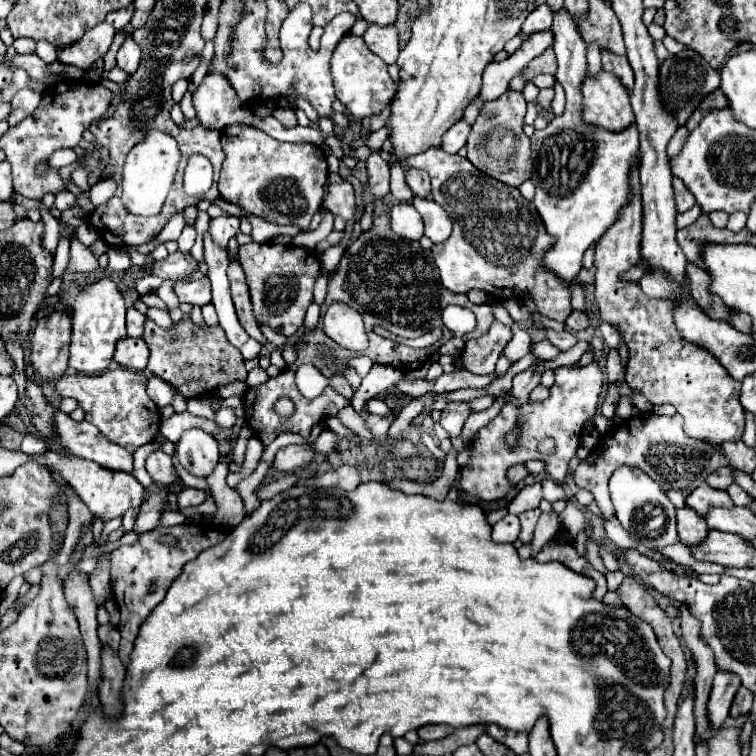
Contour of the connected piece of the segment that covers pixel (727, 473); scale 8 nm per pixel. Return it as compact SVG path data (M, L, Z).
M722 468L714 474L710 474L710 480L706 480L712 488L718 488L718 490L726 490L730 484L734 484L734 474L732 474L732 468Z

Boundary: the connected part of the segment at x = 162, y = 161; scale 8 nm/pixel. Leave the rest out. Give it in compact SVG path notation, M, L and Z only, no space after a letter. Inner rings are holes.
M150 130L146 134L146 138L136 144L128 158L126 158L126 166L124 166L124 174L122 174L122 202L124 206L138 216L154 216L160 212L166 194L172 186L176 168L178 168L178 160L180 160L180 150L176 140L160 130Z

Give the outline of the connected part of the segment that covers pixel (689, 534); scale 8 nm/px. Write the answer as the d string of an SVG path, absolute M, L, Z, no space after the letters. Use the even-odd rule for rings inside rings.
M690 508L676 510L676 528L678 528L678 538L682 544L692 546L694 542L702 542L708 534L706 522Z

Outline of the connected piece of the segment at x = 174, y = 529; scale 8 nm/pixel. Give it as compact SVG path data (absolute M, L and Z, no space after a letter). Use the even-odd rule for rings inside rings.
M180 524L180 526L158 526L150 532L140 534L138 542L132 546L120 546L112 550L112 590L114 590L114 600L120 610L120 624L118 630L122 634L120 640L120 660L128 664L128 656L134 648L134 640L138 636L140 624L146 620L146 616L164 600L170 584L182 574L182 568L188 560L194 560L200 552L208 550L210 546L216 546L226 538L224 532L220 532L212 524ZM162 534L174 534L180 542L178 546L166 546L160 544L158 538ZM150 584L156 584L156 592L148 592Z

